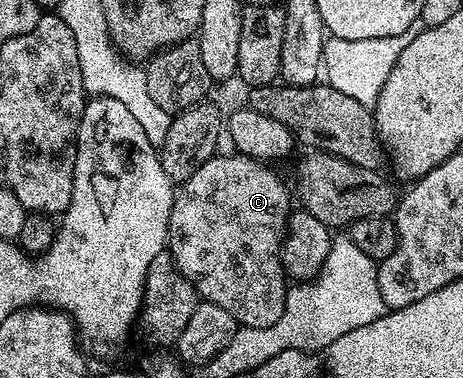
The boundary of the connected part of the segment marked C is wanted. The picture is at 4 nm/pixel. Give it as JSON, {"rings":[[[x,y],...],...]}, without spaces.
{"rings":[[[214,155],[211,159],[207,159],[207,163],[203,163],[196,169],[186,181],[180,182],[179,192],[173,198],[173,206],[171,207],[171,215],[169,216],[169,240],[167,242],[167,251],[173,257],[173,262],[177,264],[177,270],[184,275],[197,289],[198,298],[215,303],[219,307],[223,307],[223,311],[230,313],[236,319],[238,326],[250,329],[251,327],[271,327],[271,323],[275,323],[275,319],[279,319],[279,315],[283,315],[283,307],[285,306],[285,295],[287,292],[287,276],[284,267],[281,265],[281,246],[286,237],[286,225],[291,214],[291,206],[289,207],[289,193],[291,197],[291,189],[281,182],[281,177],[276,173],[276,168],[270,167],[266,162],[259,161],[255,157],[243,157],[240,155],[232,155],[233,157],[221,157],[222,155]]]}

